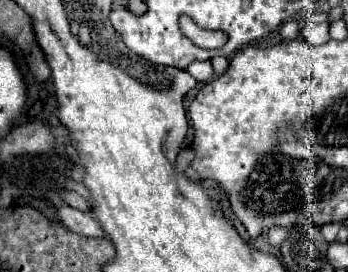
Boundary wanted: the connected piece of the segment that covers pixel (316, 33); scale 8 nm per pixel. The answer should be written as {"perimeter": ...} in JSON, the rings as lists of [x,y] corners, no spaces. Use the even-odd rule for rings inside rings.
{"perimeter":[[[309,22],[303,28],[303,36],[311,42],[311,44],[325,44],[327,42],[327,22]]]}

